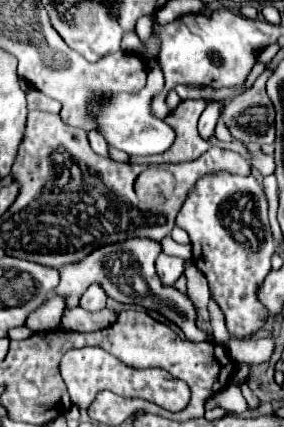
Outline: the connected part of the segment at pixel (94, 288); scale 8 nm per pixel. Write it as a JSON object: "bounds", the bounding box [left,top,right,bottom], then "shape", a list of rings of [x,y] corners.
{"bounds":[81,285,107,311],"shape":[[[91,285],[83,297],[81,297],[81,307],[87,309],[87,311],[101,311],[105,307],[105,301],[107,301],[107,295],[105,291],[99,287],[99,285]]]}

